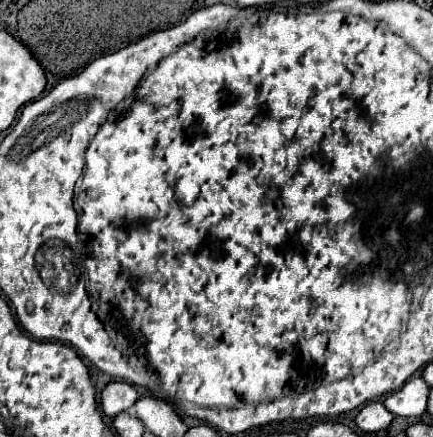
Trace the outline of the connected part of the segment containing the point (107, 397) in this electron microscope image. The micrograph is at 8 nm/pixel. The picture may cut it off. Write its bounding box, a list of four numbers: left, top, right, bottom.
[101,381,137,417]

